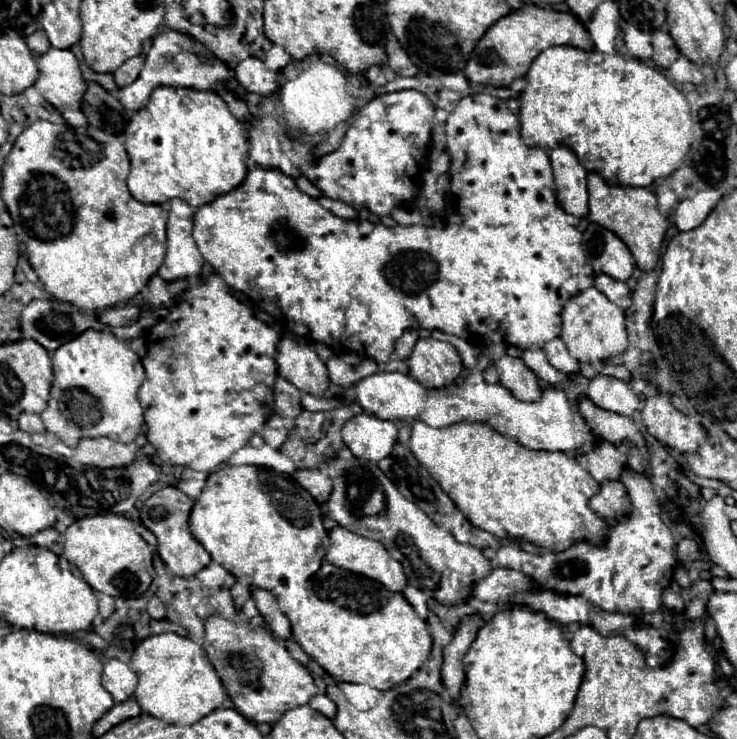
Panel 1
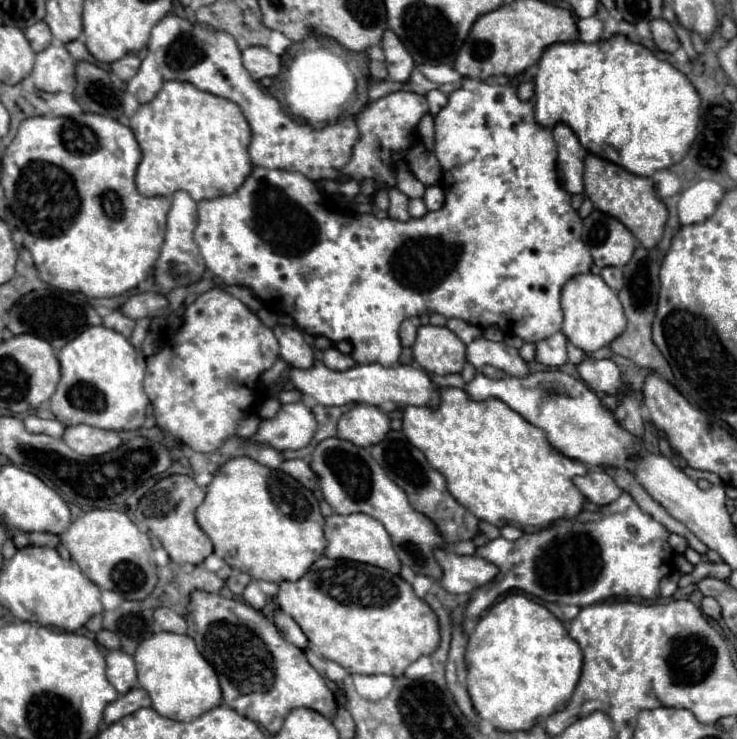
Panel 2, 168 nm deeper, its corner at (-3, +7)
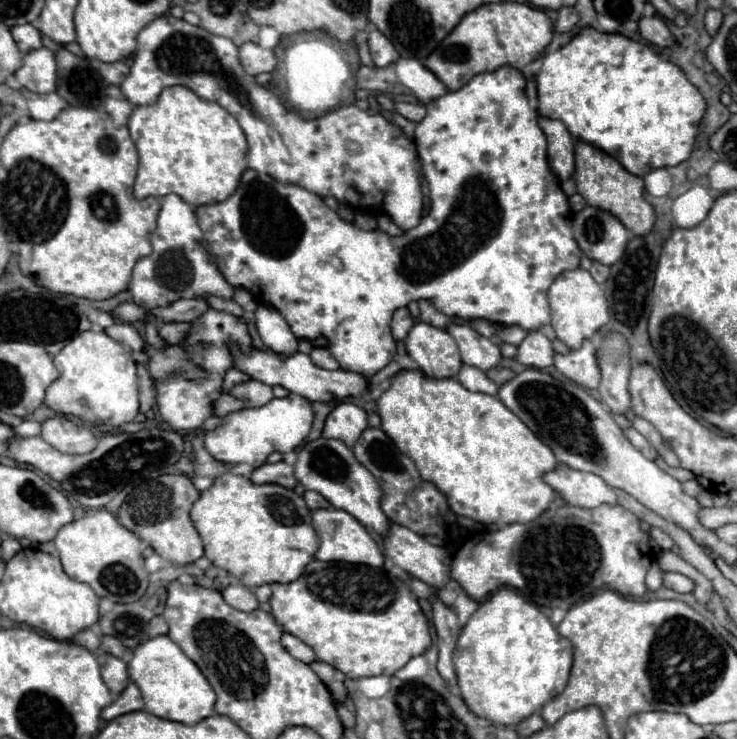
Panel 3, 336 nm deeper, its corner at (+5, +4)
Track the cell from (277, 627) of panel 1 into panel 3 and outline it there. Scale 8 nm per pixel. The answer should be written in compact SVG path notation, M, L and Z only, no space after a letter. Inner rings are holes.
M285 633L285 635L281 637L281 643L283 643L283 647L285 647L295 659L299 659L299 661L303 661L303 663L311 663L311 661L315 661L315 653L313 653L313 649L311 649L309 645L305 645L303 641L299 641L297 637Z

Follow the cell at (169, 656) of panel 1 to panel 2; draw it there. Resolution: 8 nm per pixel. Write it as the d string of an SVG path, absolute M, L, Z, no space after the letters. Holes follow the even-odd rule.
M157 632L143 640L135 652L139 686L147 690L153 708L171 720L193 720L221 704L221 688L213 666L199 654L191 636Z

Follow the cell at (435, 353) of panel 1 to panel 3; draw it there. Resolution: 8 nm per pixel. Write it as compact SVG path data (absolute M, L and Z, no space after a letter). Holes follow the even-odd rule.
M415 323L405 339L405 345L407 353L427 377L455 377L463 365L455 339L445 329L437 329L429 323Z

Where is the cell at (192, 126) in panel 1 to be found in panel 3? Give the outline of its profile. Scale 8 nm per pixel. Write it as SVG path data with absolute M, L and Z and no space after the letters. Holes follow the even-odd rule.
M183 85L163 89L155 105L135 107L129 131L139 151L139 173L133 187L137 199L175 193L193 207L225 201L235 193L247 169L247 141L235 117Z

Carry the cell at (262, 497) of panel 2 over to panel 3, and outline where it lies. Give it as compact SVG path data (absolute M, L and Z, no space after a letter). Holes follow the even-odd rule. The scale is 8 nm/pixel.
M231 473L217 477L213 485L201 493L191 509L191 519L203 539L205 557L213 565L229 571L245 587L295 581L295 577L299 577L299 573L303 573L307 563L315 557L315 551L319 547L319 539L311 525L311 513L303 497L299 497L293 489L285 489L281 485L253 485L249 479Z

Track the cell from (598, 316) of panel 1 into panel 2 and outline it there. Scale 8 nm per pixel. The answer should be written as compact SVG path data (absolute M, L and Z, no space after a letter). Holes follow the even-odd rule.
M599 274L573 276L561 290L561 308L565 314L561 332L573 346L589 354L611 344L627 328L627 318L623 314L623 306L619 306L617 292L611 290Z

